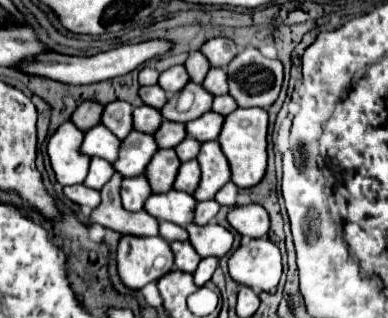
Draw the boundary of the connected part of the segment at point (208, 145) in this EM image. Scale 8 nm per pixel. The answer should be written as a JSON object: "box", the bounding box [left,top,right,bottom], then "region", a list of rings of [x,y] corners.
{"box":[192,140,230,202],"region":[[[216,140],[204,142],[200,146],[200,154],[196,160],[202,170],[202,180],[192,196],[196,198],[196,202],[204,202],[214,198],[216,192],[230,180],[230,166]]]}

